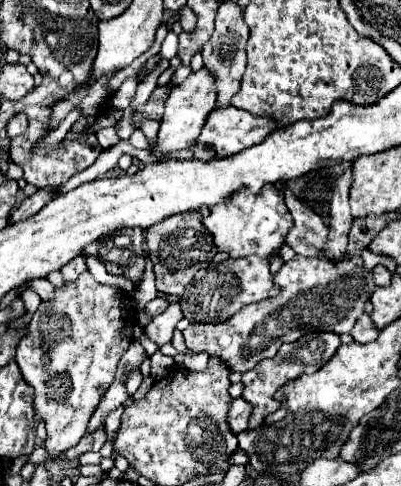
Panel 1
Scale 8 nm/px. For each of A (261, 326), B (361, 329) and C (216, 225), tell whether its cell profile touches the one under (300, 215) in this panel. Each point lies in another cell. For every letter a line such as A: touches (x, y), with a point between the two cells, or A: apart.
A: touches (308, 256)
B: apart
C: touches (288, 210)

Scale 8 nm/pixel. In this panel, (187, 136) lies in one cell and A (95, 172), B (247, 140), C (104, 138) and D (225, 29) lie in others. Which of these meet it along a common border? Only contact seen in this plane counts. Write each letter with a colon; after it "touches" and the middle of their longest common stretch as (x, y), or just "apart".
A: touches (154, 155)
B: touches (202, 127)
C: apart
D: touches (214, 83)

